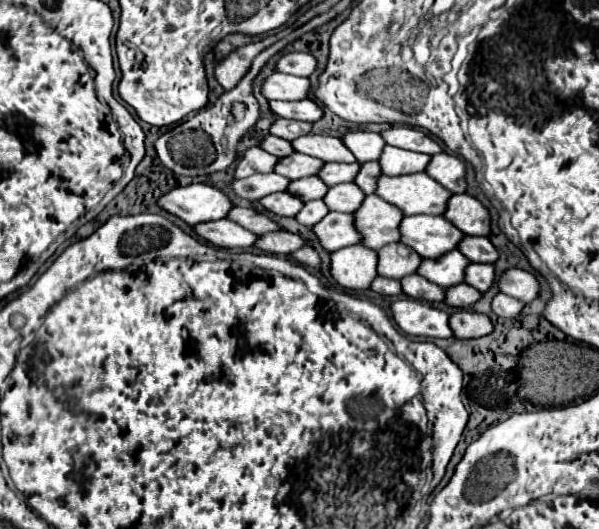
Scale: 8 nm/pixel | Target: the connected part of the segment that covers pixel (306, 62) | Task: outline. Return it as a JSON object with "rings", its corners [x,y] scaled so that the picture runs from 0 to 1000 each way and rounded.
{"rings":[[[484,98],[464,113],[461,129],[464,129],[464,136],[474,136],[474,140],[518,147],[531,129],[531,113],[511,98]]]}

